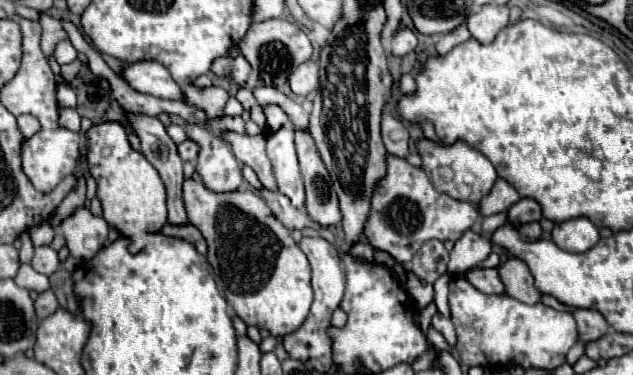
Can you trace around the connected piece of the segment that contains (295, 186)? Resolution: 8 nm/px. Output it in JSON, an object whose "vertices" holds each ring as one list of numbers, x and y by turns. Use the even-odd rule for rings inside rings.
{"vertices":[[284,125,272,133,266,141,266,153,272,161,280,193,284,193,298,211,304,211,304,185,296,159,294,127]]}

